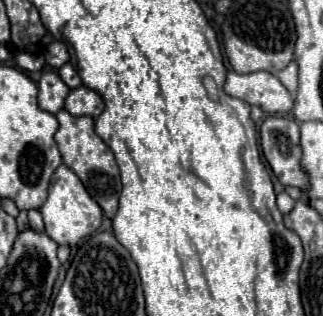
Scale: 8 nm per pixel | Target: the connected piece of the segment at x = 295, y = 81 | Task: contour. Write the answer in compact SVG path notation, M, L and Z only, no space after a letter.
M291 62L285 70L279 72L279 80L289 88L291 94L297 92L297 86L299 86L299 68L297 68L297 62Z

